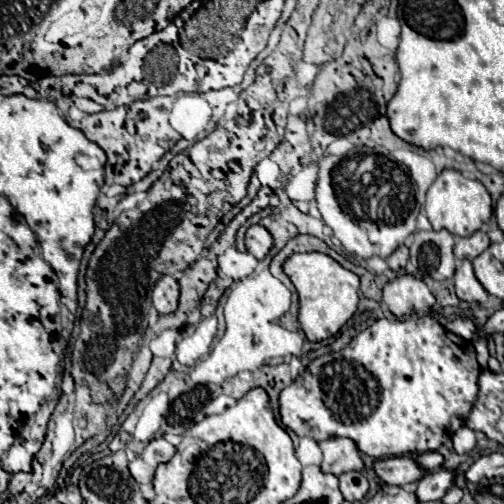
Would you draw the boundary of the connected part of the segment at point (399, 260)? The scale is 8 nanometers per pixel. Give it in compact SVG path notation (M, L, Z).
M400 246L386 262L388 262L388 266L390 266L394 272L402 270L402 268L406 266L406 262L408 262L408 248L406 248L406 246Z

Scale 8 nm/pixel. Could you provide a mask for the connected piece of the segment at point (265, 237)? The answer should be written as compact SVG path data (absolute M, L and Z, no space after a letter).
M260 224L250 226L248 232L246 232L246 250L254 258L262 260L270 252L270 248L272 248L272 236L268 234L268 230Z

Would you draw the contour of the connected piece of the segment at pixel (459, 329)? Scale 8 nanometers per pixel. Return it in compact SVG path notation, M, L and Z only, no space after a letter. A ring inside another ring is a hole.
M456 318L456 320L448 322L446 328L448 328L450 332L454 332L456 336L464 338L464 340L470 340L472 334L474 334L474 330L476 330L476 324L474 324L472 320L468 320L468 318Z

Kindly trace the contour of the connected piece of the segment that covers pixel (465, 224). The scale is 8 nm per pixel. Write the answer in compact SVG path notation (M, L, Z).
M442 170L426 194L426 216L434 230L446 228L454 236L472 236L492 216L492 200L482 182L464 178L458 170Z

